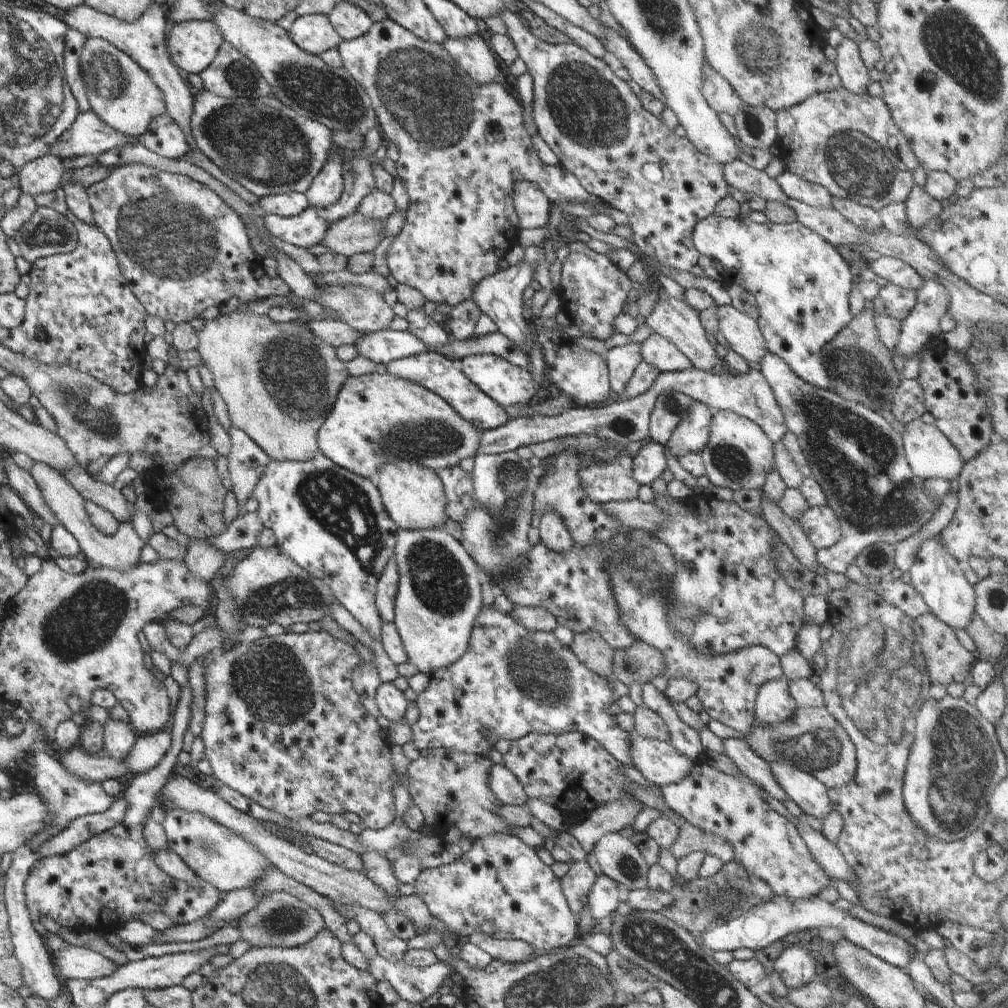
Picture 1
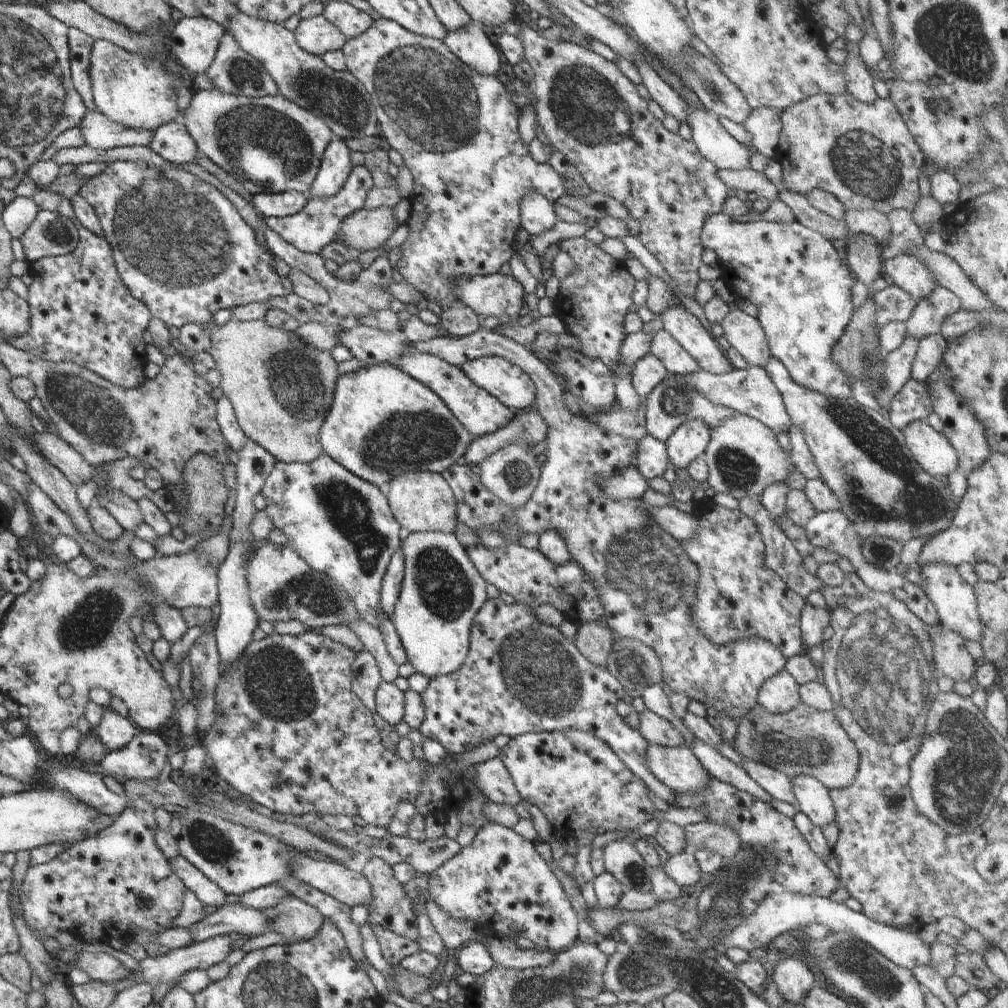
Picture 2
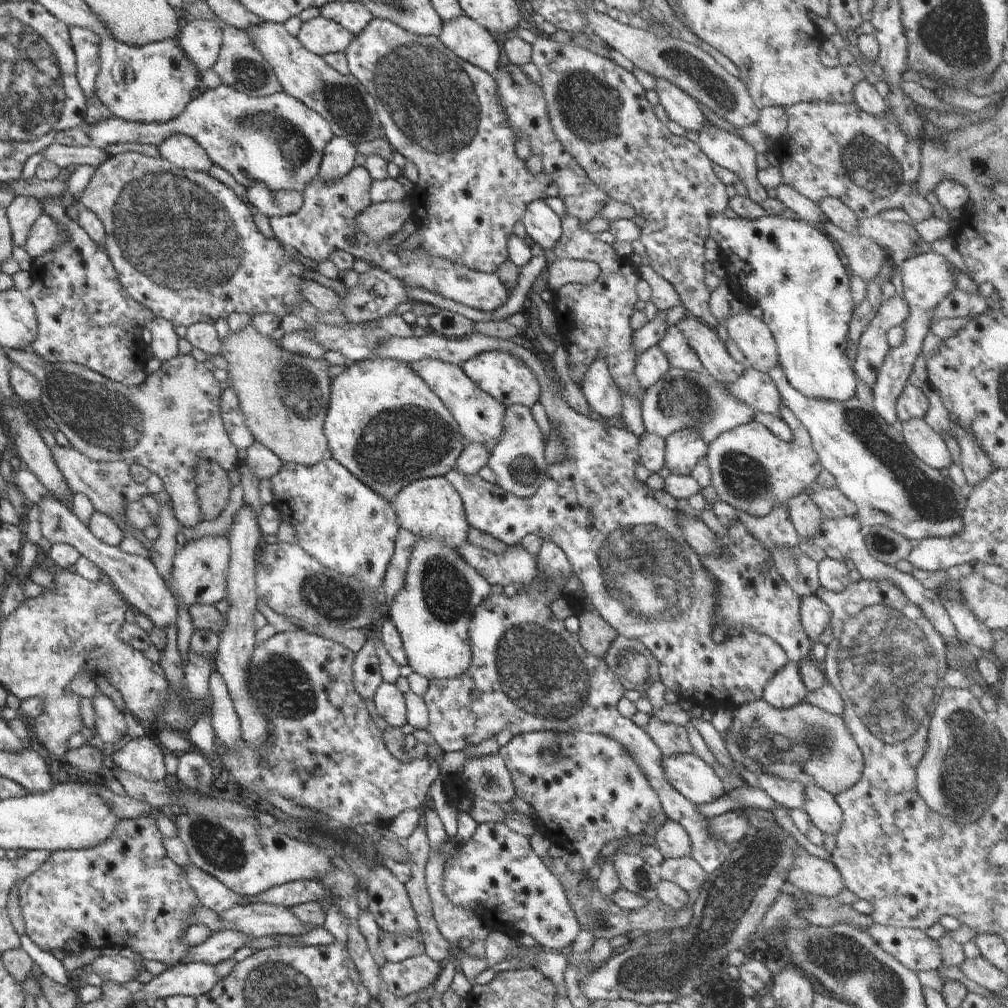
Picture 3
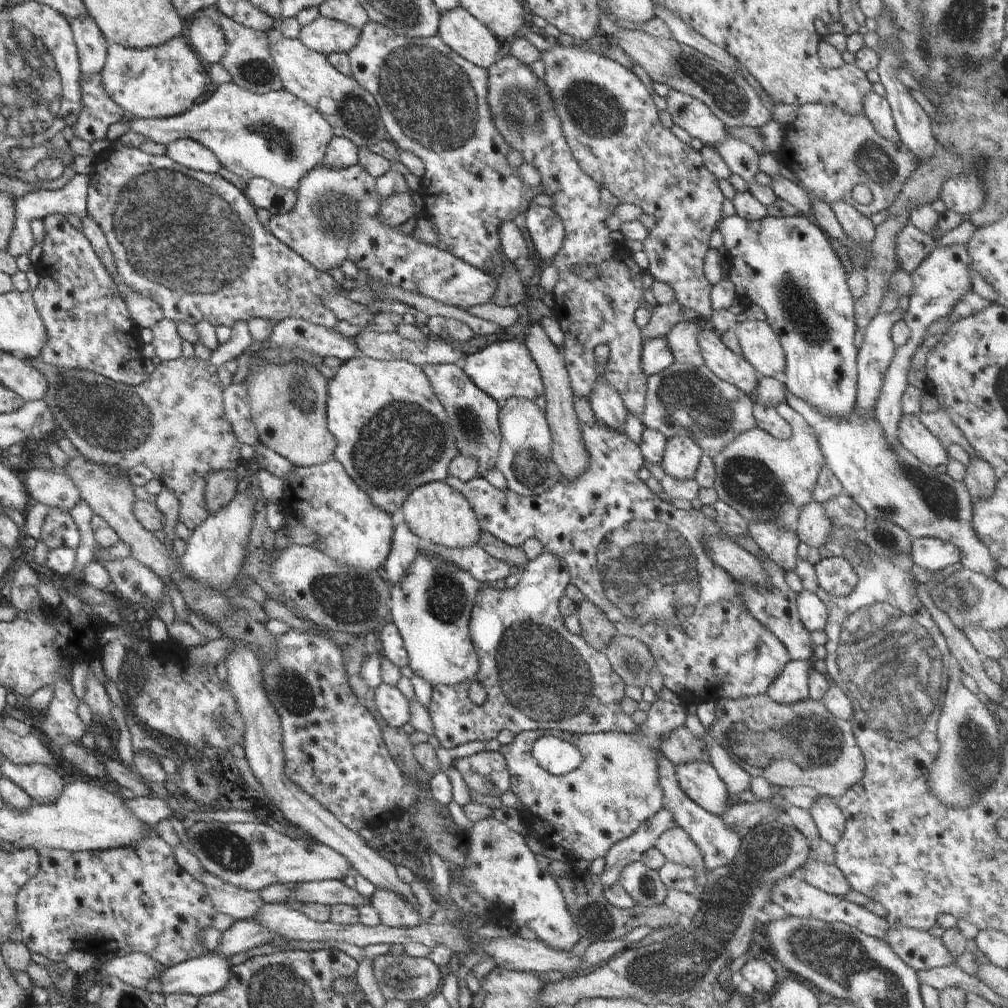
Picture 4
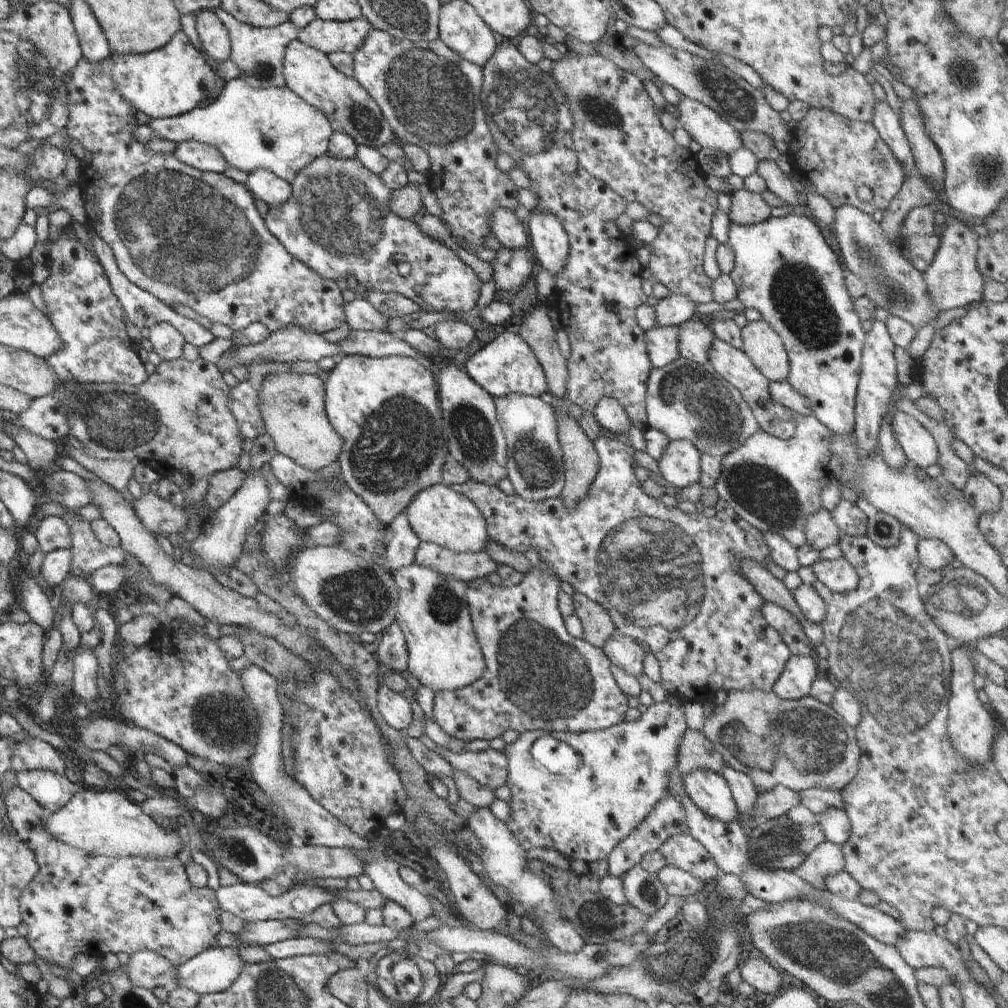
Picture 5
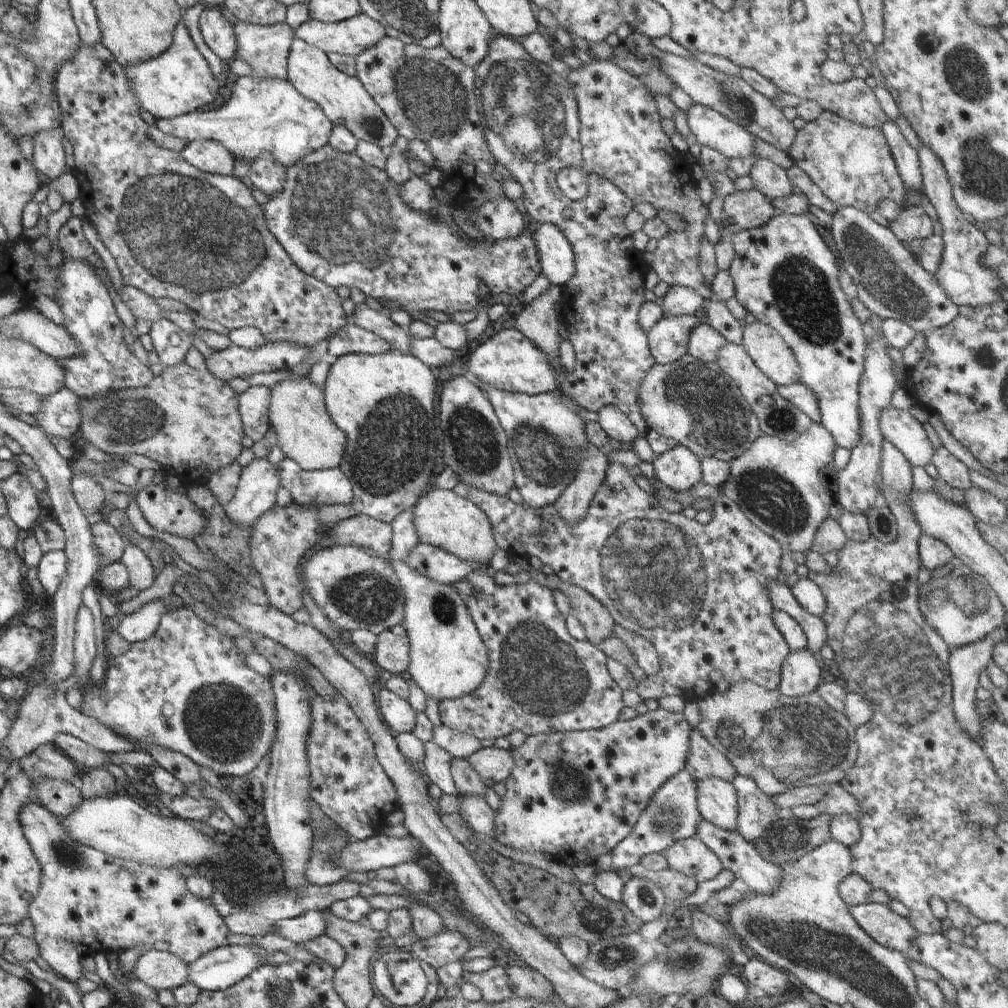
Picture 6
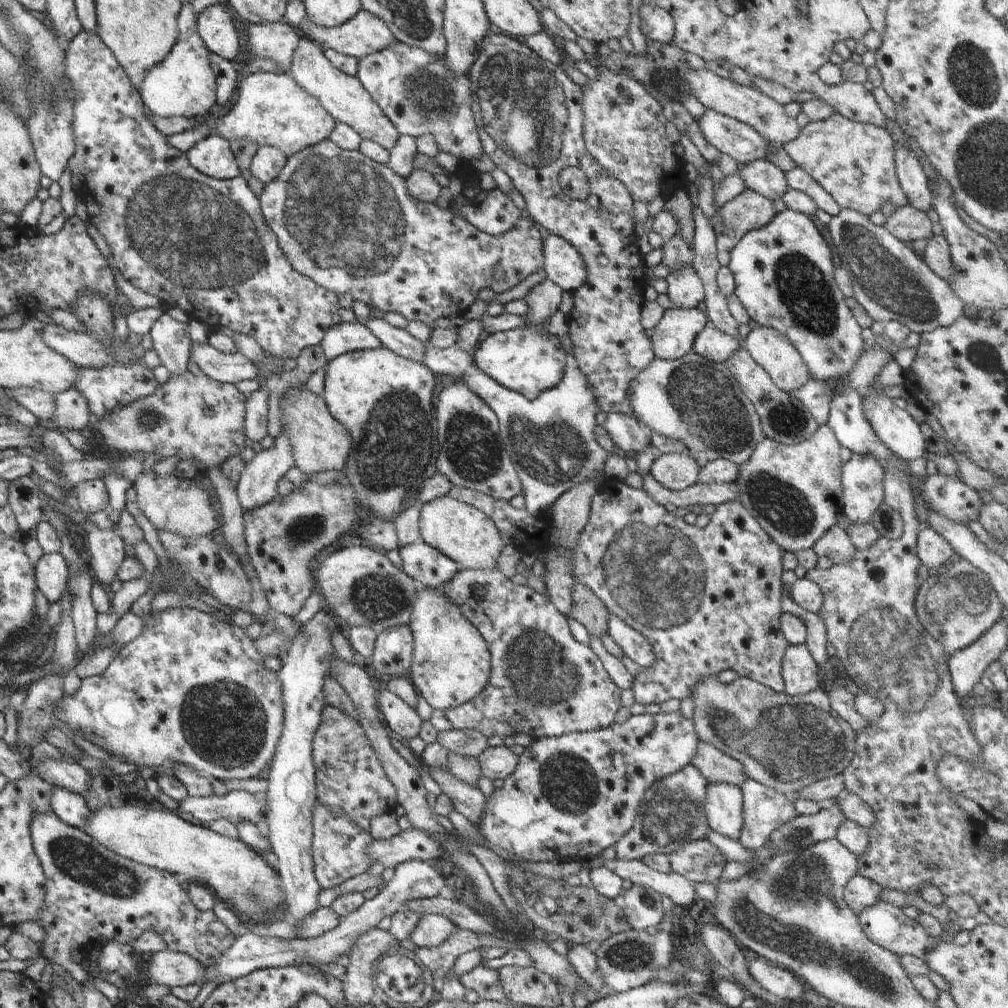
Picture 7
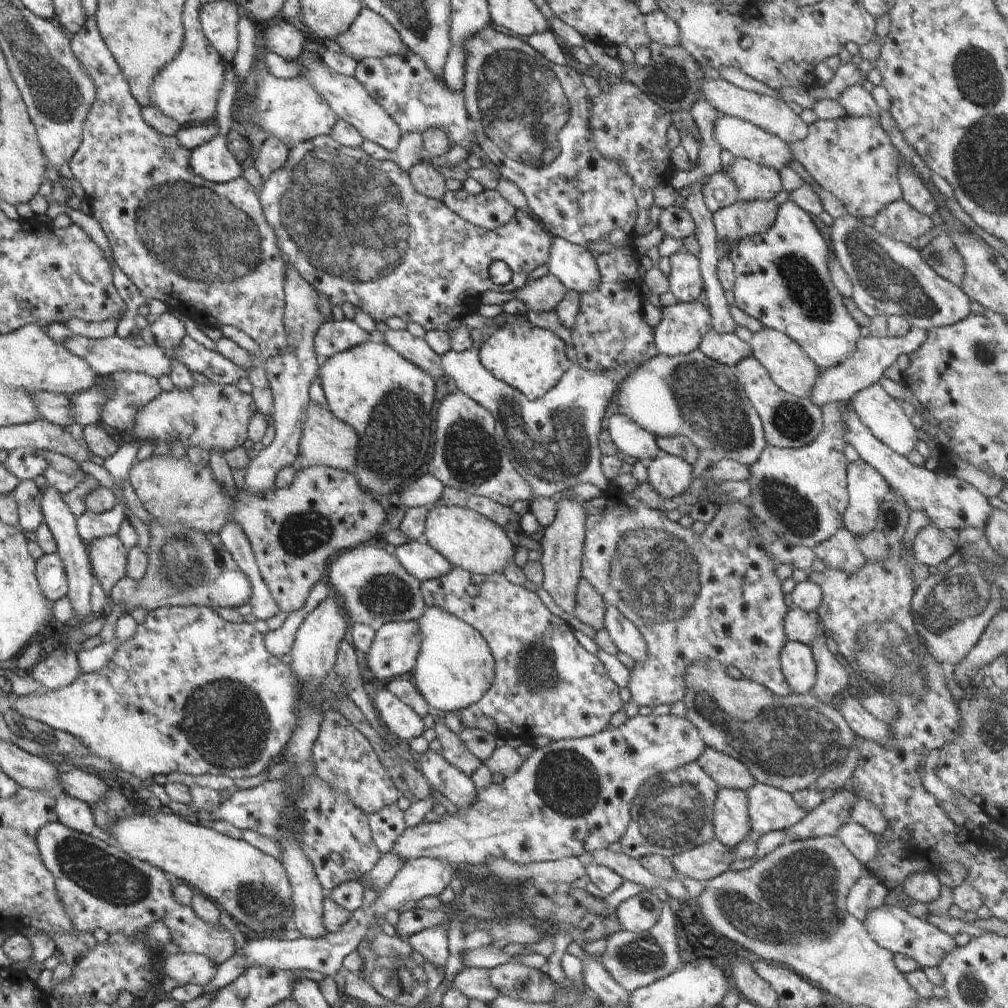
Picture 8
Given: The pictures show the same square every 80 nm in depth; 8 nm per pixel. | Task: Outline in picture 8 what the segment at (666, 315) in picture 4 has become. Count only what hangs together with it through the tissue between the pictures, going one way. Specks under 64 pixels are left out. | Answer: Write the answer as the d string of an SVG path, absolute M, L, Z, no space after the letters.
M686 248L669 256L671 270L667 276L669 291L680 303L694 302L703 299L703 278L696 255Z

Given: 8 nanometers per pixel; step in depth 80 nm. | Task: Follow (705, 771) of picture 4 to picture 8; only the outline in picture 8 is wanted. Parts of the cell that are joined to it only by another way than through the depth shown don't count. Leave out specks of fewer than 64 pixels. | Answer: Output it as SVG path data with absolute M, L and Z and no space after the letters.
M740 789L717 790L711 818L715 838L729 849L736 848L753 830L748 810L748 797Z

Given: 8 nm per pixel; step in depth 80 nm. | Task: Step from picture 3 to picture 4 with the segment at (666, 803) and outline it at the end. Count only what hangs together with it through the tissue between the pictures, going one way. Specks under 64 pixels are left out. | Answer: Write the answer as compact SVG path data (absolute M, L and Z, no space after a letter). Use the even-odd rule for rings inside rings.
M543 551L538 558L527 562L521 574L514 588L498 589L489 585L474 595L469 629L481 664L475 680L486 690L486 699L480 705L470 701L470 681L432 686L433 693L427 710L438 742L444 748L454 748L474 740L485 743L506 728L516 735L537 730L574 734L636 732L638 725L620 707L625 697L625 675L613 670L603 652L592 648L582 637L568 632L564 617L560 614L559 600L570 582L567 568L553 554ZM659 752L658 760L659 767L657 771L659 774L659 785L663 792L664 806L670 809L670 812L674 815L679 826L688 833L688 836L690 836L696 843L696 846L700 848L707 870L711 871L718 867L732 865L733 860L739 853L741 837L730 825L727 825L722 820L722 817L710 814L707 810L704 810L704 808L692 802L692 800L684 794L678 782L675 766L662 755L661 752Z

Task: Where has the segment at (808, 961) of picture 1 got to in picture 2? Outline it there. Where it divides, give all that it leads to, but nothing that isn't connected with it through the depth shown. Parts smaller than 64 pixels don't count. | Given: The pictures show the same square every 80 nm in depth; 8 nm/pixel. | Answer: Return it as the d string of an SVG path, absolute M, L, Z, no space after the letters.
M796 958L781 960L769 980L776 985L783 1002L803 1004L806 995L817 986L813 970L804 961Z

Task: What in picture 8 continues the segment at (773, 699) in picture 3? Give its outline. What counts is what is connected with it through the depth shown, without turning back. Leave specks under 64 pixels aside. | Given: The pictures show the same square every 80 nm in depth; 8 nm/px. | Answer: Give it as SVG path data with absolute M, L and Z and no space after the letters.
M786 641L780 651L783 675L793 692L806 694L814 686L817 666L810 645L798 641Z

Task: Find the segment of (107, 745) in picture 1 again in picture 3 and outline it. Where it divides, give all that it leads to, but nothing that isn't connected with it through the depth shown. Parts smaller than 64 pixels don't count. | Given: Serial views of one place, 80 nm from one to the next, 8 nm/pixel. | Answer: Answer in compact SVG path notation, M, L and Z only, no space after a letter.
M96 694L90 700L95 712L94 733L98 734L103 742L114 744L122 736L128 737L126 720L107 694Z

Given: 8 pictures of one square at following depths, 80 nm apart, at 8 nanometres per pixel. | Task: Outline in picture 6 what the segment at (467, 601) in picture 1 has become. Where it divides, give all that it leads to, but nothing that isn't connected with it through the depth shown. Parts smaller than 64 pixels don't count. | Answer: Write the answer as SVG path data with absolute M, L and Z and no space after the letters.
M388 558L388 561L398 575L405 596L402 626L406 629L410 641L408 674L412 676L412 680L422 689L425 696L434 699L437 703L472 694L486 678L489 658L487 648L480 638L463 598L452 585L438 584L427 576L418 574L417 570L411 569L398 559Z

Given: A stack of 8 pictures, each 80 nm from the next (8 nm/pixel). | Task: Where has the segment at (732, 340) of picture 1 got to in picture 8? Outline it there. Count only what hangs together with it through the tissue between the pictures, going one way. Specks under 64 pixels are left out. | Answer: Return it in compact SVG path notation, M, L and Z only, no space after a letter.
M765 327L753 334L749 345L753 352L752 356L767 370L772 382L778 388L803 399L813 393L814 385L817 384L823 370L814 364L814 361L795 340L783 332Z

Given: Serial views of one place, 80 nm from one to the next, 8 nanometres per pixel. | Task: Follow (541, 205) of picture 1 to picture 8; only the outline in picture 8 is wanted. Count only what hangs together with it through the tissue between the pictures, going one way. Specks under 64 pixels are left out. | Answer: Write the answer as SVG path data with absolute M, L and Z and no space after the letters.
M554 237L548 259L549 272L567 290L576 290L581 295L597 291L601 276L593 254L586 248L560 237Z

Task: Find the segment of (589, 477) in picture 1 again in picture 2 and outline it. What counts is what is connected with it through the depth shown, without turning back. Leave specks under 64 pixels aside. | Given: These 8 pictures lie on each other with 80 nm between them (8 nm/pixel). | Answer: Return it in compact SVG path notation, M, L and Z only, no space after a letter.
M633 466L599 483L611 499L640 499L649 487L646 479Z

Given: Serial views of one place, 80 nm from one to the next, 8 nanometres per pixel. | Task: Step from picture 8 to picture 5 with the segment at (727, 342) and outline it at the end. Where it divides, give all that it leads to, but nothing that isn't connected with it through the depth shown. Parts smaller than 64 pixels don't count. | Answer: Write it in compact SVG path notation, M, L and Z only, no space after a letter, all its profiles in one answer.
M686 321L679 326L679 353L696 364L706 364L709 362L708 349L714 338L716 336L709 326L700 321Z

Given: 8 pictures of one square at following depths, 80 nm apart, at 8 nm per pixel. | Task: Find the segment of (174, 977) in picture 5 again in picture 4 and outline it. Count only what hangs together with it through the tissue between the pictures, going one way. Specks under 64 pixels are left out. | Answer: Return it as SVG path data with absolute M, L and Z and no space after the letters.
M128 953L123 957L114 956L105 964L98 964L98 968L104 969L109 975L118 977L126 984L145 989L154 978L160 978L157 960L144 953Z

